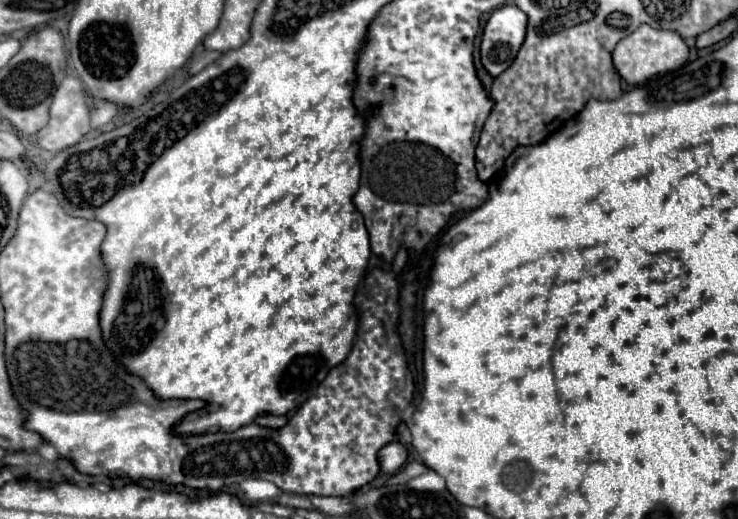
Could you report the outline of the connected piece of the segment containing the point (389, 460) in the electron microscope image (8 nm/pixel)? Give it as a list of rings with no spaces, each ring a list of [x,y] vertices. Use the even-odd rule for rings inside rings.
[[[397,439],[387,443],[387,447],[379,451],[379,463],[381,463],[383,473],[395,473],[397,469],[403,467],[405,461],[407,461],[407,449]]]

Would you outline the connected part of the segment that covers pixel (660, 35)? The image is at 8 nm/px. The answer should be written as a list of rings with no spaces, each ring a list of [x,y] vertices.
[[[641,25],[629,37],[621,39],[613,51],[613,65],[621,75],[621,79],[627,81],[629,85],[641,85],[659,73],[675,71],[677,67],[683,67],[687,59],[689,59],[689,47],[677,33],[657,31],[649,25]]]

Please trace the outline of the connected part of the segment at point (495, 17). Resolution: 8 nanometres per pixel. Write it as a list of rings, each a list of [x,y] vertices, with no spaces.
[[[515,5],[495,9],[485,25],[481,41],[483,67],[493,75],[501,75],[513,61],[523,45],[527,31],[527,15]]]

